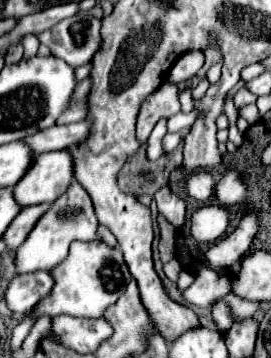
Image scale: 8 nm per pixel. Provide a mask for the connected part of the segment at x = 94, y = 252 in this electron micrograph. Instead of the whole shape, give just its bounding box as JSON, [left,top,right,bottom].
[35,242,131,318]

